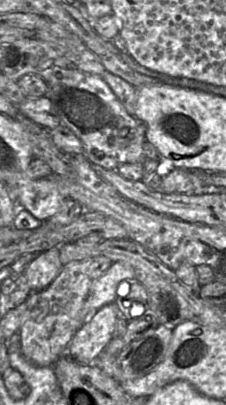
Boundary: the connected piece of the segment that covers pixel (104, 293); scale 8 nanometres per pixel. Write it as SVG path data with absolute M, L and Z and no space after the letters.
M114 262L93 284L83 308L83 324L102 306L116 301L122 281L135 279L134 271L122 262Z

